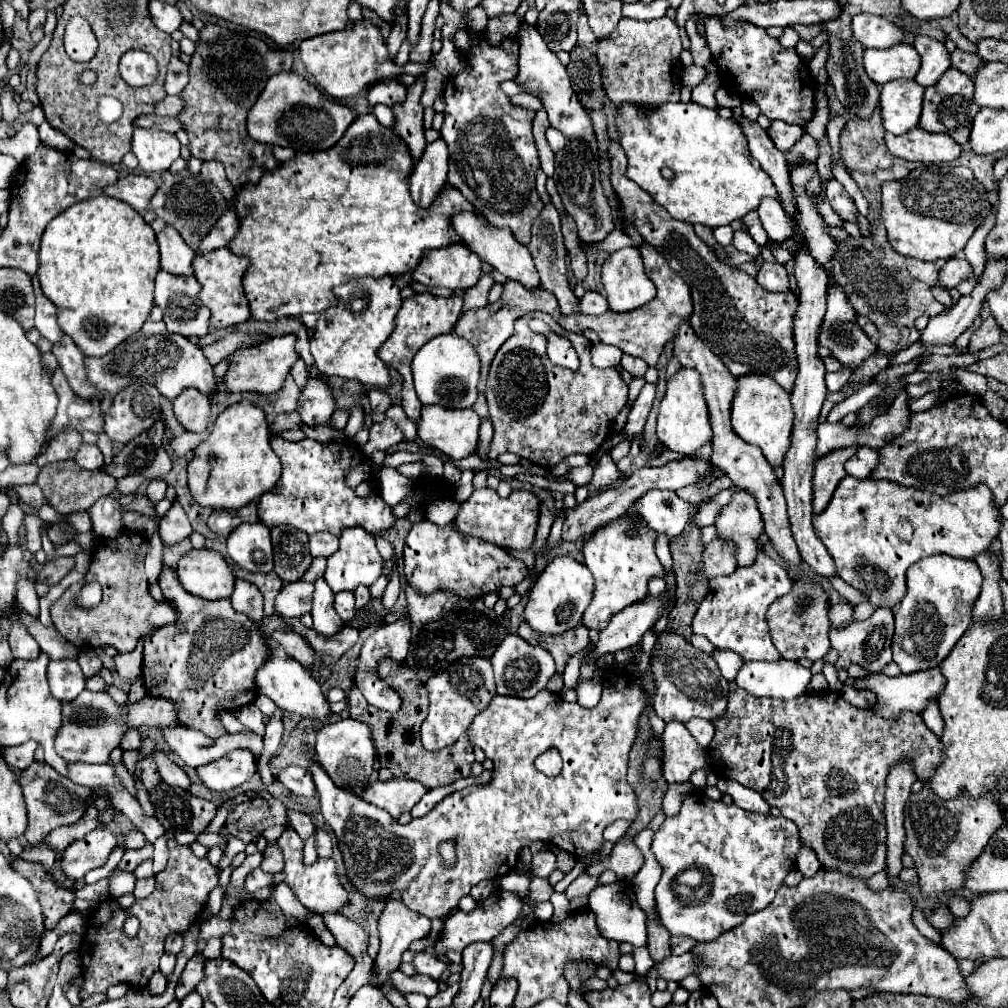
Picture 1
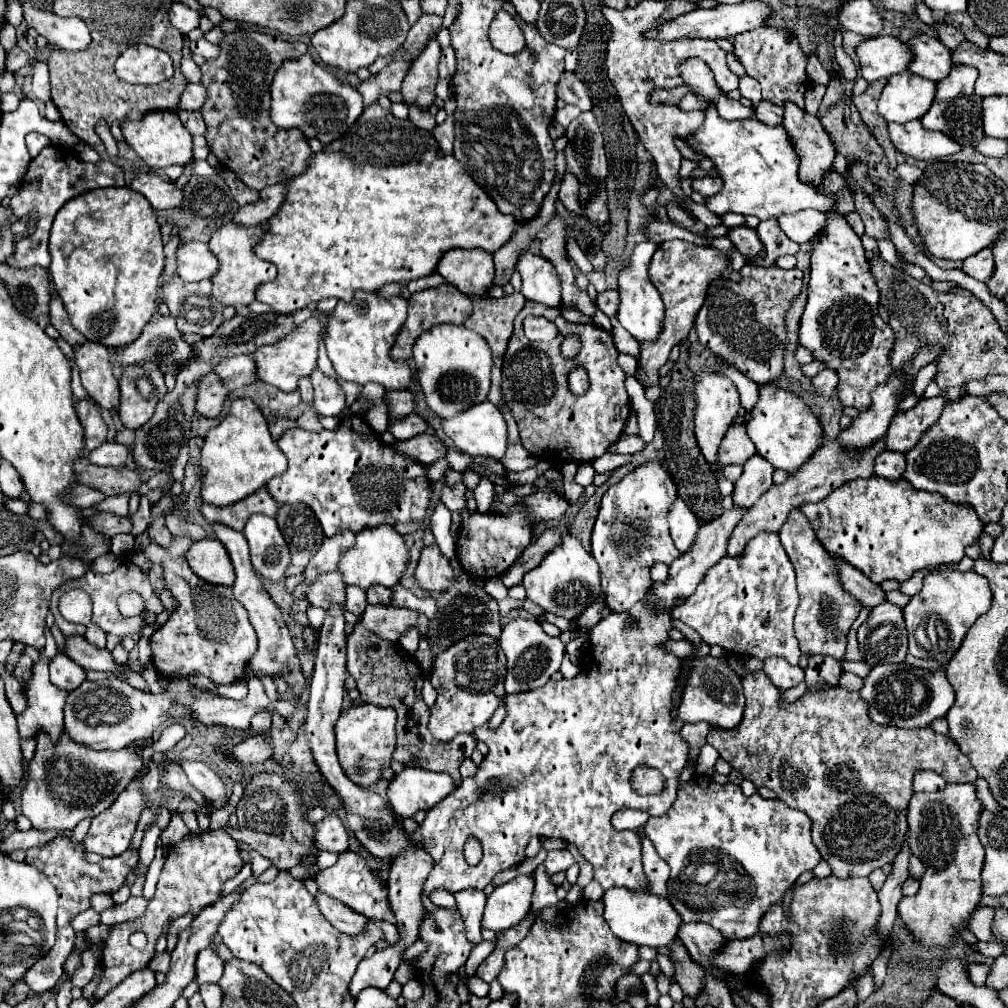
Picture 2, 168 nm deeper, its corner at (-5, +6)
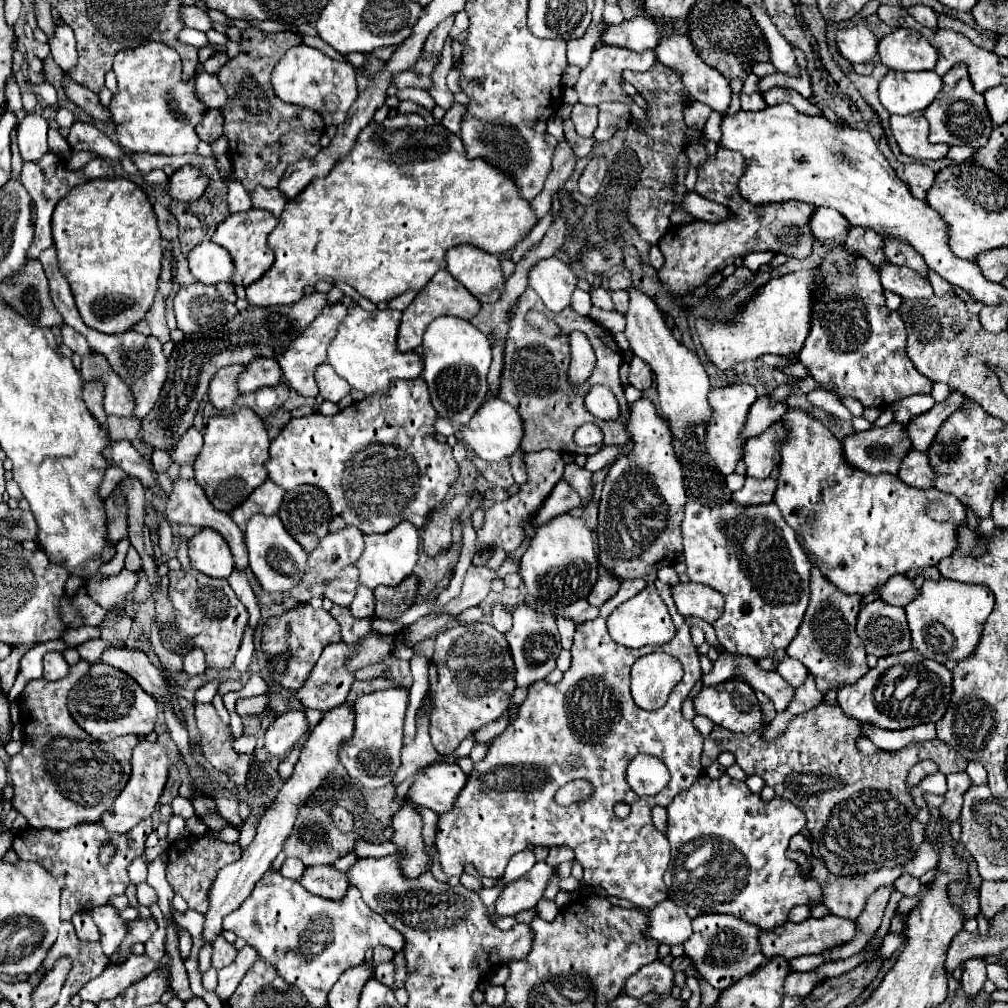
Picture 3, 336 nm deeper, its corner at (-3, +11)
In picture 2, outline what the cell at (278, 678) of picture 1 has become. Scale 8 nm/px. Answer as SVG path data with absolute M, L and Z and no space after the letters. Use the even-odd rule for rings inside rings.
M212 524L212 530L216 534L216 538L226 546L228 554L230 554L230 560L234 564L234 570L236 570L236 582L232 586L234 590L234 596L236 600L242 602L242 606L248 610L250 614L250 622L258 634L258 650L256 654L250 658L250 666L254 668L254 672L262 672L266 676L282 676L286 684L292 686L294 694L300 696L304 686L308 684L306 676L302 674L302 670L298 668L298 656L296 656L296 648L292 644L292 636L286 628L286 622L282 618L282 612L280 608L274 604L274 600L268 596L268 592L262 588L260 584L260 578L258 574L252 570L252 564L250 564L250 554L248 554L248 542L244 538L242 532L236 532L232 530L230 526L224 526L224 524Z

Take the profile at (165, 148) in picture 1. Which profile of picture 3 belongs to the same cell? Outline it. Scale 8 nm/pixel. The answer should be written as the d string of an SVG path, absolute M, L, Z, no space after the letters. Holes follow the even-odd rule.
M146 43L146 45L140 45L136 49L124 49L124 51L118 51L116 57L114 57L114 73L116 73L116 79L118 79L118 93L112 97L112 103L110 103L110 113L112 113L112 121L114 121L114 127L116 127L116 137L118 137L118 145L124 147L126 151L130 153L154 153L154 155L184 155L184 153L194 153L200 139L194 131L194 127L202 121L202 115L206 111L206 107L198 101L198 97L194 95L194 79L184 83L182 81L182 63L180 63L180 57L174 49L170 49L168 45L164 43Z

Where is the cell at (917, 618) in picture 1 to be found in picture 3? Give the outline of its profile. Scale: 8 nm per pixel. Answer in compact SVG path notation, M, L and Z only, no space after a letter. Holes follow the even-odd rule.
M924 579L918 597L906 607L906 619L912 633L912 647L926 659L944 663L946 659L962 661L974 651L982 625L994 609L994 593L986 585L970 585L954 579Z

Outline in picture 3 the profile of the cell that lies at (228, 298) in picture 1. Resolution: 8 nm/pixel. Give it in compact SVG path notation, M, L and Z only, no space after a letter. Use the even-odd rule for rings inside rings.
M250 209L250 211L228 215L216 227L216 233L212 235L212 241L218 243L220 247L224 247L232 255L232 261L234 261L234 279L232 279L232 285L248 287L250 283L260 279L272 267L274 253L268 249L266 239L270 235L270 231L276 227L276 223L278 223L278 219L270 211Z

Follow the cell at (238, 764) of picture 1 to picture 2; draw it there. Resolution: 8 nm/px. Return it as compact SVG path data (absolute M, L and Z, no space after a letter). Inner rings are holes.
M254 736L248 738L246 742L238 744L232 752L232 762L238 764L258 764L258 762L266 762L270 758L270 746L266 744L266 738L262 736Z

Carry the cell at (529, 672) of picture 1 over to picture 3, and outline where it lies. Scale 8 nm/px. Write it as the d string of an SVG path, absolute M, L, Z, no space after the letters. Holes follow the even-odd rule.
M528 605L516 607L512 617L514 617L514 625L506 633L506 641L510 645L514 667L516 667L514 681L516 687L528 687L540 679L546 679L546 675L552 669L556 669L556 657L562 649L558 629L556 629L556 619L550 613L540 613Z

